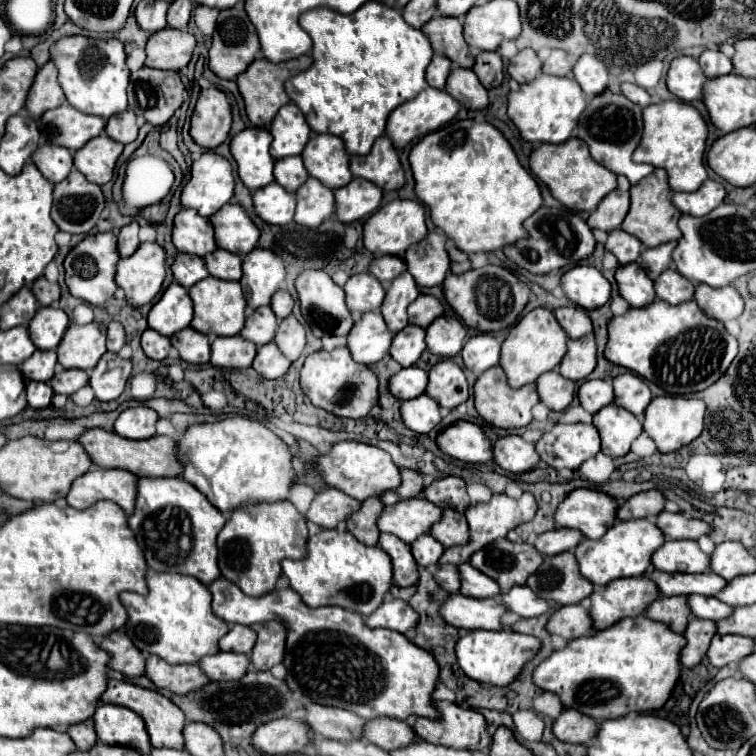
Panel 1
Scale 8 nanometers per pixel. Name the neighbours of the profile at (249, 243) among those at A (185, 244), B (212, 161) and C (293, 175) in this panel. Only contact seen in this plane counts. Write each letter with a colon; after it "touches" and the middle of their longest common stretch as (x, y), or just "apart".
A: touches (213, 232)
B: touches (220, 207)
C: apart

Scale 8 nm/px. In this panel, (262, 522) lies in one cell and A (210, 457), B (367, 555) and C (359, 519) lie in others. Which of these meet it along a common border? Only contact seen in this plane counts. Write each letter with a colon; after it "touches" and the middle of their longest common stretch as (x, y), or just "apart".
A: touches (257, 503)
B: touches (295, 559)
C: apart

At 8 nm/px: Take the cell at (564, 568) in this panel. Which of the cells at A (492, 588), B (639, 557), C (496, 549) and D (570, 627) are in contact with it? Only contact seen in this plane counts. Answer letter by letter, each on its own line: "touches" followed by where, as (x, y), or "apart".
A: apart
B: touches (580, 570)
C: touches (536, 571)
D: touches (565, 604)

